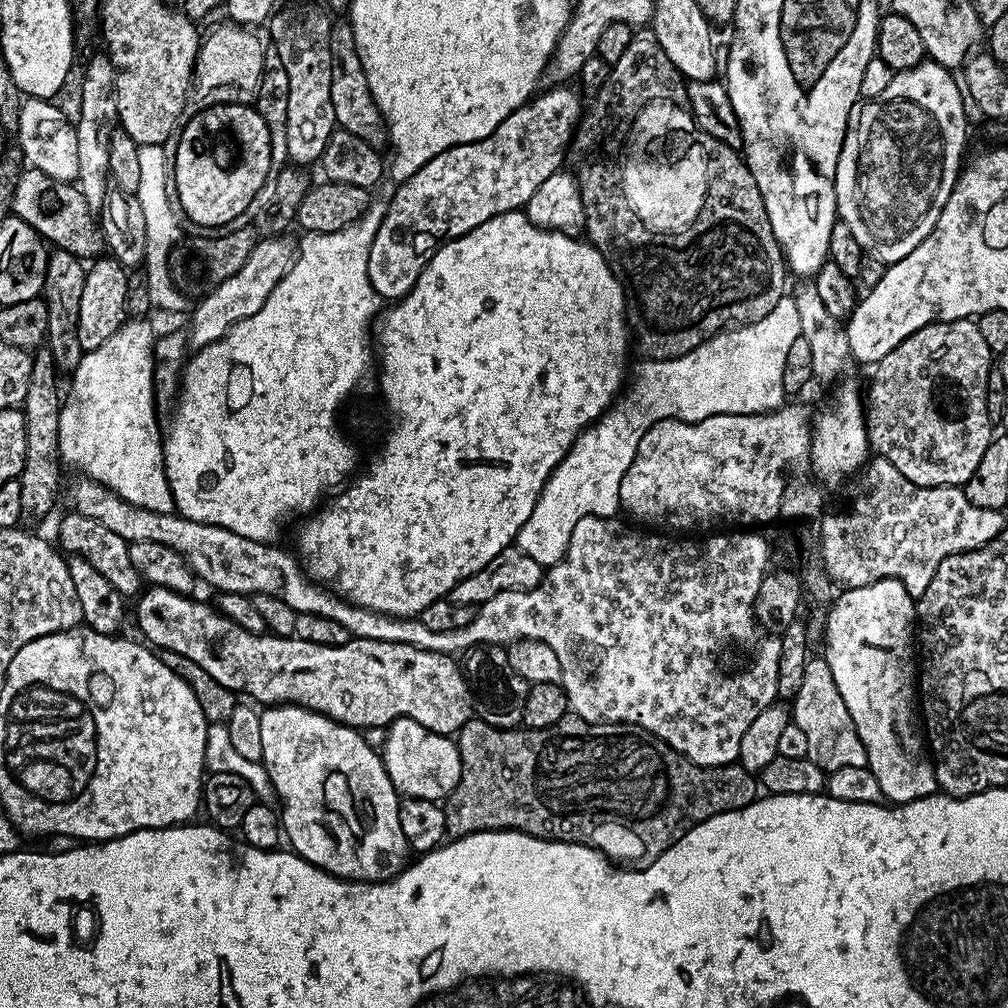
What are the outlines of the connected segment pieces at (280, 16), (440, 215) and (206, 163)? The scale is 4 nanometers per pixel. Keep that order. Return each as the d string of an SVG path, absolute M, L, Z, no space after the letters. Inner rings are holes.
M288 4L285 8L280 6L266 24L266 29L272 35L271 47L278 58L282 58L282 66L286 70L286 149L288 148L288 154L293 159L291 161L298 166L315 165L319 161L336 124L334 106L330 102L330 38L334 24L317 8L312 4Z
M552 86L537 104L529 103L510 113L491 134L478 142L459 144L426 162L418 171L399 185L392 196L388 209L383 209L380 225L372 239L368 255L368 277L376 295L381 298L399 297L412 289L418 274L430 262L445 240L466 235L495 216L515 212L527 205L528 199L554 173L561 171L574 129L582 115L581 97L568 86Z
M215 104L209 108L200 108L197 113L197 116L188 125L185 123L178 132L180 141L176 144L174 191L180 199L179 211L184 216L186 214L194 223L201 224L204 230L220 230L236 222L231 220L238 219L248 207L247 212L257 203L273 171L274 145L262 114L256 111L255 107L247 104Z

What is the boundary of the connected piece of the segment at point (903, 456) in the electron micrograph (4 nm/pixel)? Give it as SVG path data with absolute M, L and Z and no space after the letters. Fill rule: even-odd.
M975 319L937 320L934 324L922 326L922 330L910 334L910 338L906 338L898 346L894 346L894 350L890 350L890 354L886 354L886 358L882 358L874 366L873 372L876 373L872 376L872 385L869 386L868 392L866 388L866 423L869 449L888 460L890 466L894 466L894 470L898 470L898 474L910 478L910 482L923 488L963 486L970 478L970 474L974 474L974 470L978 470L978 462L982 462L982 454L986 454L986 446L990 446L990 442L994 438L994 431L992 432L994 422L989 418L986 410L988 375L993 367L994 354L990 350L990 346L986 346L986 341L982 339L982 330L978 330Z

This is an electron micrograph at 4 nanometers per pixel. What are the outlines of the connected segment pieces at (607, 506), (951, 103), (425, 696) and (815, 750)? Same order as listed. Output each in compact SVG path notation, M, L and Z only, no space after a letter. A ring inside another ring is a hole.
M785 294L778 306L774 306L774 310L766 314L766 318L722 331L685 356L669 360L645 359L636 381L628 388L628 396L621 395L599 420L585 427L568 453L548 475L530 518L515 538L515 545L530 554L534 562L551 566L557 564L566 554L570 534L574 534L574 526L578 526L582 518L616 516L620 508L620 483L626 470L630 470L630 462L634 462L638 442L642 442L642 434L646 434L650 426L663 420L701 420L727 412L747 416L775 412L786 400L782 386L782 368L786 363L786 354L789 353L790 346L794 346L794 340L800 337L798 309L793 297Z
M925 58L912 68L897 71L892 77L890 86L886 86L886 90L882 90L882 94L877 100L861 103L854 118L849 119L848 132L844 135L844 145L836 167L836 214L839 223L850 226L854 238L858 238L858 246L862 246L865 253L878 258L886 266L906 258L906 254L910 254L910 250L917 248L928 237L930 230L934 230L934 226L942 214L942 206L946 206L962 171L962 161L965 159L964 143L968 140L968 116L964 113L966 96L957 77L955 80L952 76L955 75L949 69L944 68L931 58Z
M149 587L139 593L136 604L136 624L153 649L177 652L182 658L190 658L222 682L231 692L243 694L260 706L295 706L328 716L349 728L367 730L384 728L405 716L426 730L443 736L459 733L460 727L474 716L474 692L470 681L451 655L431 652L425 648L402 642L382 642L354 638L342 646L318 646L314 642L302 642L295 638L271 634L250 634L245 628L232 624L230 618L221 616L211 603L191 600L191 595L172 592L169 588Z
M810 658L806 662L806 674L802 674L802 686L791 701L790 716L799 729L806 734L809 752L807 759L812 760L825 773L842 770L842 766L858 766L866 768L866 746L862 746L862 738L858 738L858 730L854 726L854 718L850 718L850 710L846 710L846 702L842 702L842 694L838 694L838 686L834 686L834 674L830 674L830 666L822 658Z

